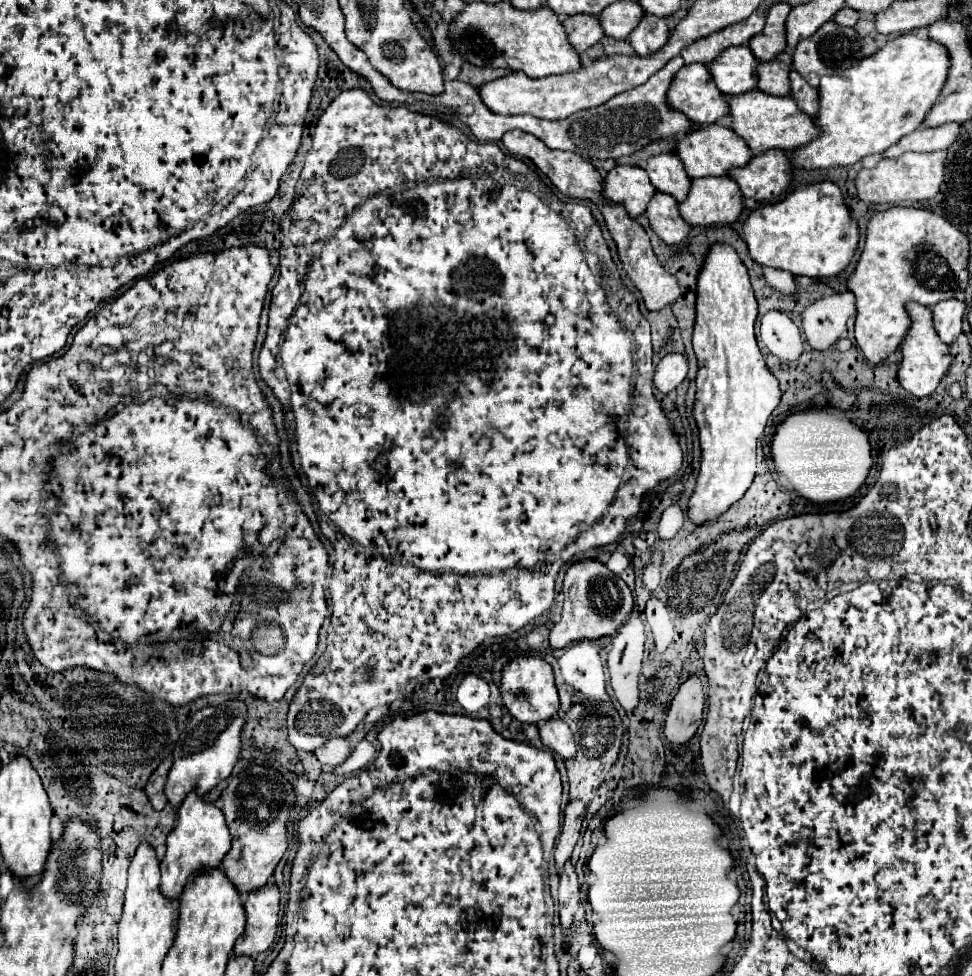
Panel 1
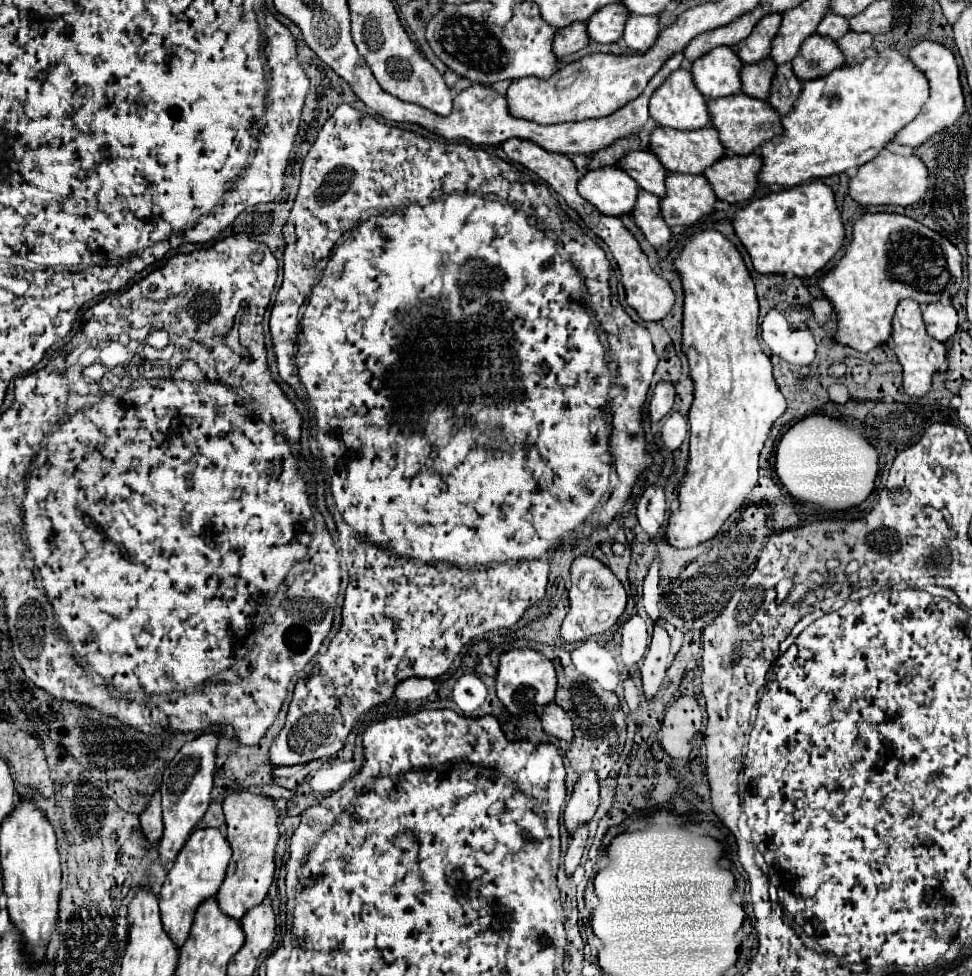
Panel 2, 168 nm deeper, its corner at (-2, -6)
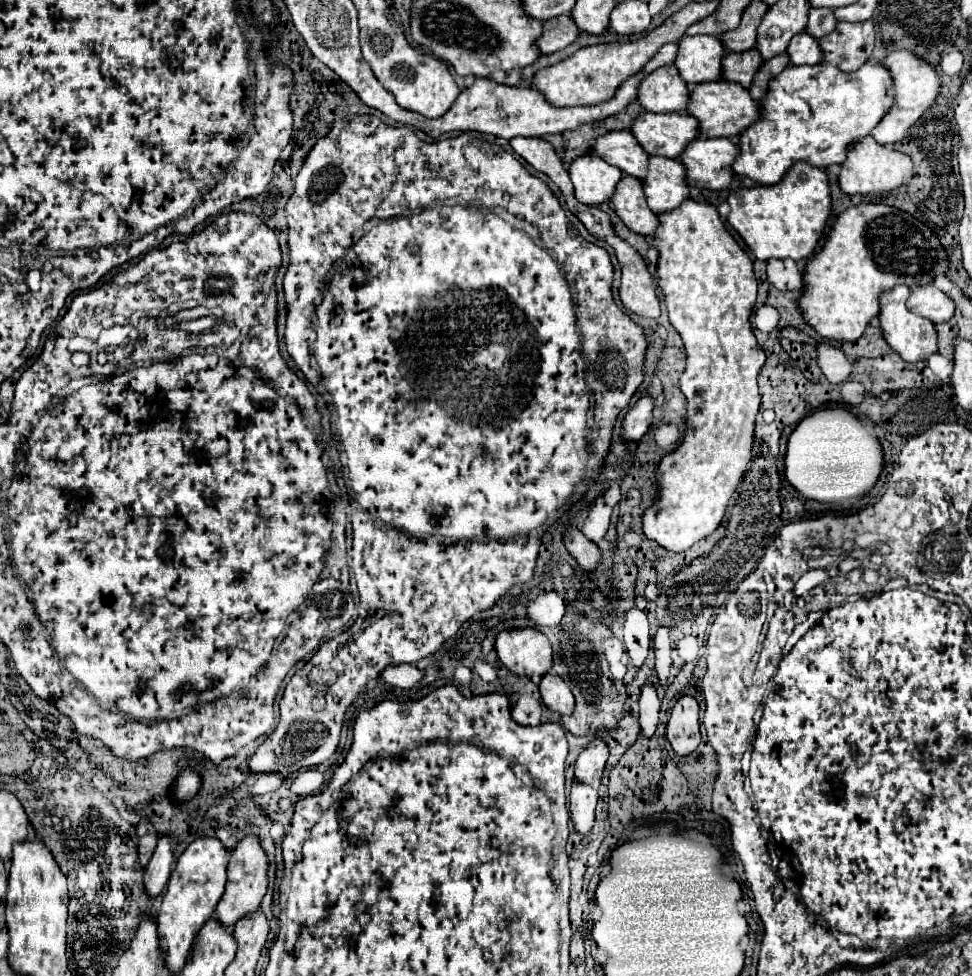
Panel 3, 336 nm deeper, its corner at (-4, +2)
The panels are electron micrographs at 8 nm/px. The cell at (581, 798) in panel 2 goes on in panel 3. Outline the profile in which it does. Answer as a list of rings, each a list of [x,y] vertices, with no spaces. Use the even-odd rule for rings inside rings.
[[[602,738],[592,740],[590,746],[586,750],[582,750],[582,754],[576,760],[574,778],[578,782],[590,784],[594,790],[598,790],[606,760],[608,760],[608,746],[606,746],[606,742]]]

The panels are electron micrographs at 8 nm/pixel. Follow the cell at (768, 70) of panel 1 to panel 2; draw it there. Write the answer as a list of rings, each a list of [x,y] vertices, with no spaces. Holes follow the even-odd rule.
[[[764,58],[758,64],[744,64],[742,66],[742,92],[766,100],[772,84],[776,64],[772,58]]]

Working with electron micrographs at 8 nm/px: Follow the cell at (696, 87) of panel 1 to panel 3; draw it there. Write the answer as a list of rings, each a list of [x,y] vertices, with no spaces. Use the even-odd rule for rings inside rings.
[[[662,66],[654,70],[642,84],[640,84],[640,98],[638,102],[648,112],[686,112],[690,100],[688,84],[682,82],[678,68]]]

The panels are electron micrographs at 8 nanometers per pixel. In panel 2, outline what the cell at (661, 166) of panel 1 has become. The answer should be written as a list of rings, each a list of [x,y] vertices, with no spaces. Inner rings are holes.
[[[630,152],[622,162],[618,162],[618,168],[622,168],[628,176],[632,176],[640,188],[644,188],[650,194],[662,196],[666,192],[664,180],[666,180],[666,170],[658,162],[658,158],[652,152]]]

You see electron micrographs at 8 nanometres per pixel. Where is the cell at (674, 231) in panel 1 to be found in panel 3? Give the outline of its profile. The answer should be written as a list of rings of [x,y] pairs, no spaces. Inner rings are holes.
[[[622,176],[610,202],[614,204],[614,210],[624,220],[624,224],[636,234],[652,236],[660,226],[658,216],[646,204],[644,184],[638,178]]]

